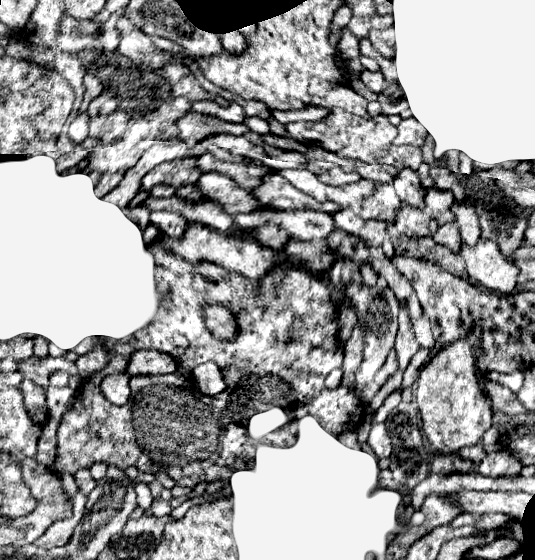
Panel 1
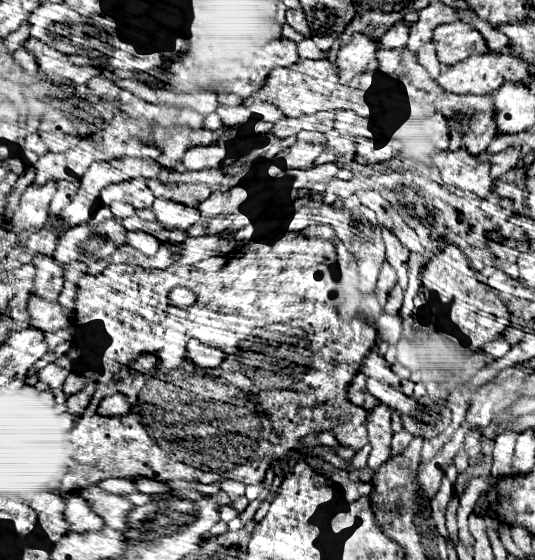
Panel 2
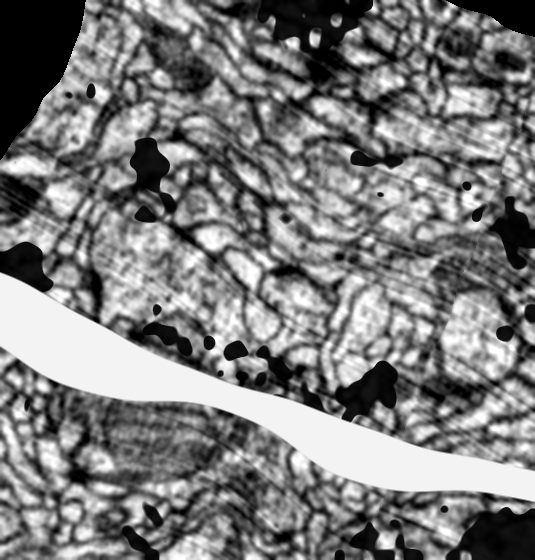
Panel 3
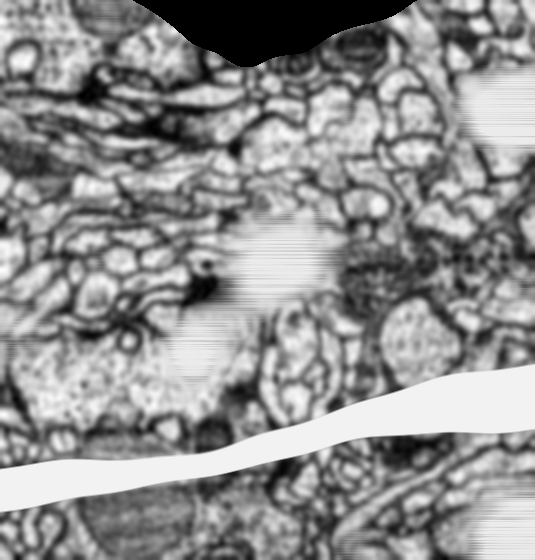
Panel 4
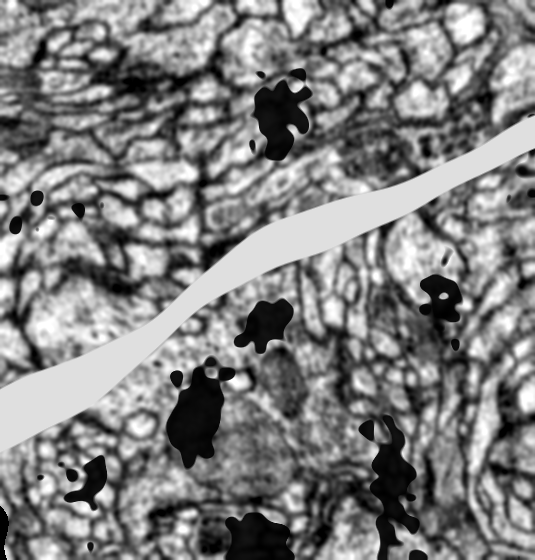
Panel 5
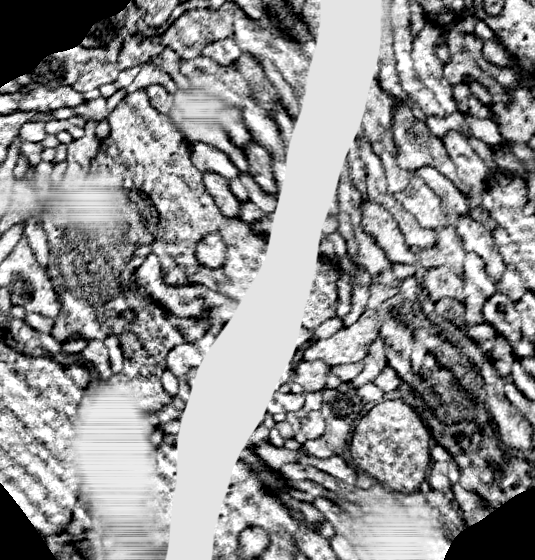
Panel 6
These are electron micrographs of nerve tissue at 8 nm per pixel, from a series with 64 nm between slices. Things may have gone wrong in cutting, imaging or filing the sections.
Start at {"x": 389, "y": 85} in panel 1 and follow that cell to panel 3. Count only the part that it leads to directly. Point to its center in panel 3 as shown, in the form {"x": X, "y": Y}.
{"x": 455, "y": 51}

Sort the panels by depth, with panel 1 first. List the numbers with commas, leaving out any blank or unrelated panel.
1, 2, 5, 4, 3, 6

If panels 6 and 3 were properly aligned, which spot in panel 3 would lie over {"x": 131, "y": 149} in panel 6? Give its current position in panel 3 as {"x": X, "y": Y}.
{"x": 136, "y": 280}

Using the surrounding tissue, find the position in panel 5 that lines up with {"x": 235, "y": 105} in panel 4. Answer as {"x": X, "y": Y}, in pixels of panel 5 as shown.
{"x": 206, "y": 13}

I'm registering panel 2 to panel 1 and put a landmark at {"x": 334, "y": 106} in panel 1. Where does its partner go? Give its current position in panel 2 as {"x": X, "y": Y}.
{"x": 272, "y": 63}

